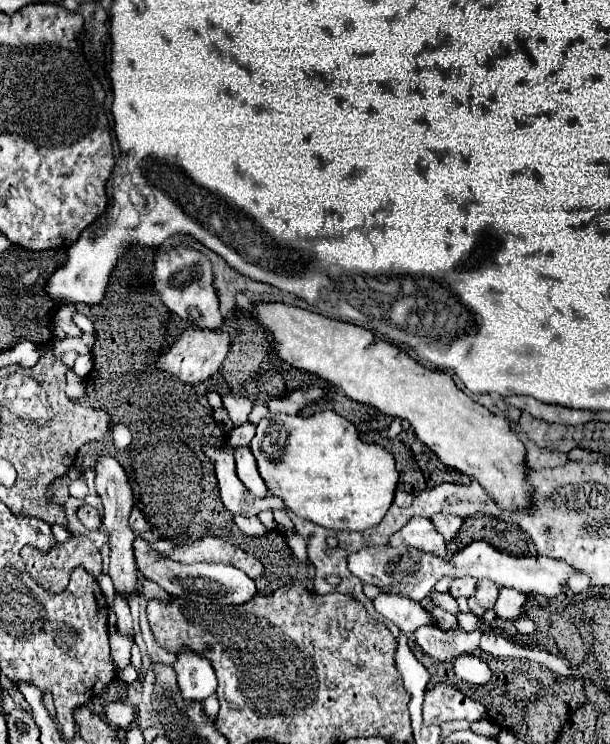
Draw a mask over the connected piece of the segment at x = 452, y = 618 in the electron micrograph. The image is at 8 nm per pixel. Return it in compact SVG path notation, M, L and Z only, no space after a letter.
M432 607L430 609L430 617L434 619L434 627L442 629L442 631L458 631L458 620L455 615L440 609L440 607Z

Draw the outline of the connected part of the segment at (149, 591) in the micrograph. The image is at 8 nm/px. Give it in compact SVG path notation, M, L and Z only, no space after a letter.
M144 581L144 595L146 595L146 599L160 599L160 601L168 601L168 599L172 599L164 589L160 589L156 583L152 583L152 581Z

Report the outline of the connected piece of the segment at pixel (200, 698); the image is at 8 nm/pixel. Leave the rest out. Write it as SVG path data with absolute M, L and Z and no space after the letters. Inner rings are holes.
M182 651L178 655L174 671L186 703L204 703L204 699L216 691L216 675L210 661L192 651Z

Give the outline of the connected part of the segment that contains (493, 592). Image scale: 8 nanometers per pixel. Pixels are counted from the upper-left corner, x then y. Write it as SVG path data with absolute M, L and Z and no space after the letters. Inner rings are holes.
M478 579L474 595L470 595L468 599L468 607L474 615L484 615L488 609L494 607L496 599L498 599L498 587L488 579Z

